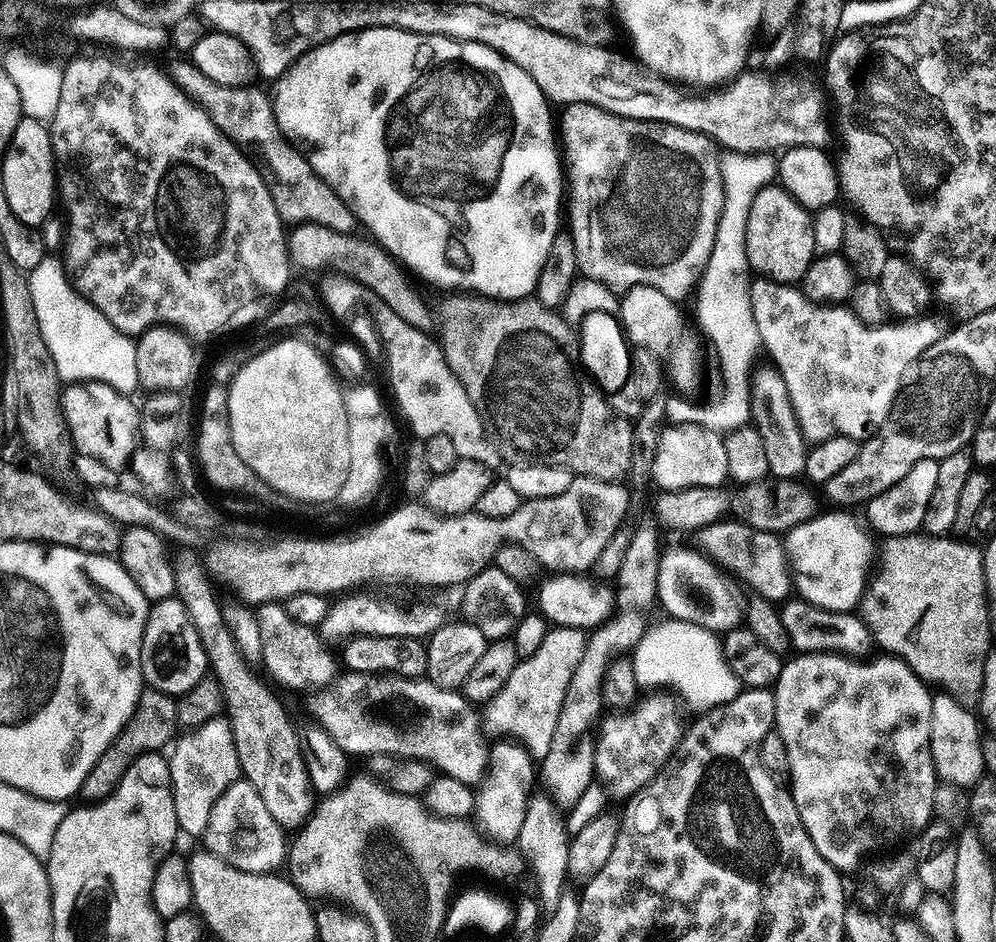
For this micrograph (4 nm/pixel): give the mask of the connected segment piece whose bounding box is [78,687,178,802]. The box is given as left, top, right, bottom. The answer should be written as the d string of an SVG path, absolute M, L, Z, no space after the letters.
M145 687L140 693L134 714L128 719L118 738L114 738L114 742L105 750L102 758L94 762L94 770L86 774L86 782L82 782L78 793L79 799L82 798L81 801L84 802L99 802L106 799L118 786L118 782L122 782L122 774L130 770L130 766L139 756L167 749L173 743L177 732L176 700L156 688Z

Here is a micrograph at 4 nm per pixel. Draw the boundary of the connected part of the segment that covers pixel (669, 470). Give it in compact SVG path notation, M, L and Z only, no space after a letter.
M672 424L665 427L660 434L652 478L655 487L666 492L721 487L729 479L724 436L696 424Z

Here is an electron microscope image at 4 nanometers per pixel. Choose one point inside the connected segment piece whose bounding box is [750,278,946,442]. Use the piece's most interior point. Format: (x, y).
(843, 376)

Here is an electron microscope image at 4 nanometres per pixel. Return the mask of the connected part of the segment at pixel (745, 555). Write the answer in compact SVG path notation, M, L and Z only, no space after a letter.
M725 518L700 529L699 547L725 573L733 572L755 595L773 602L783 602L793 595L794 577L788 563L788 551L777 534L752 529L734 518Z

